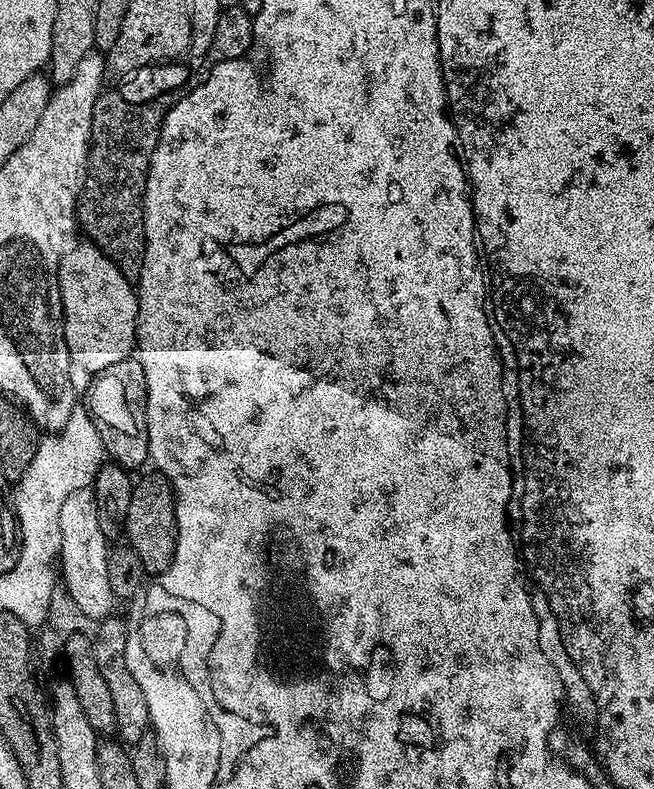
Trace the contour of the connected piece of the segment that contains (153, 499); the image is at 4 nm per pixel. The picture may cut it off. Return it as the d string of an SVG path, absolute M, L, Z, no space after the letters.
M149 471L149 476L135 481L130 510L124 519L124 534L127 547L132 548L142 558L142 566L149 577L159 577L174 558L176 549L176 497L172 484L161 472Z

